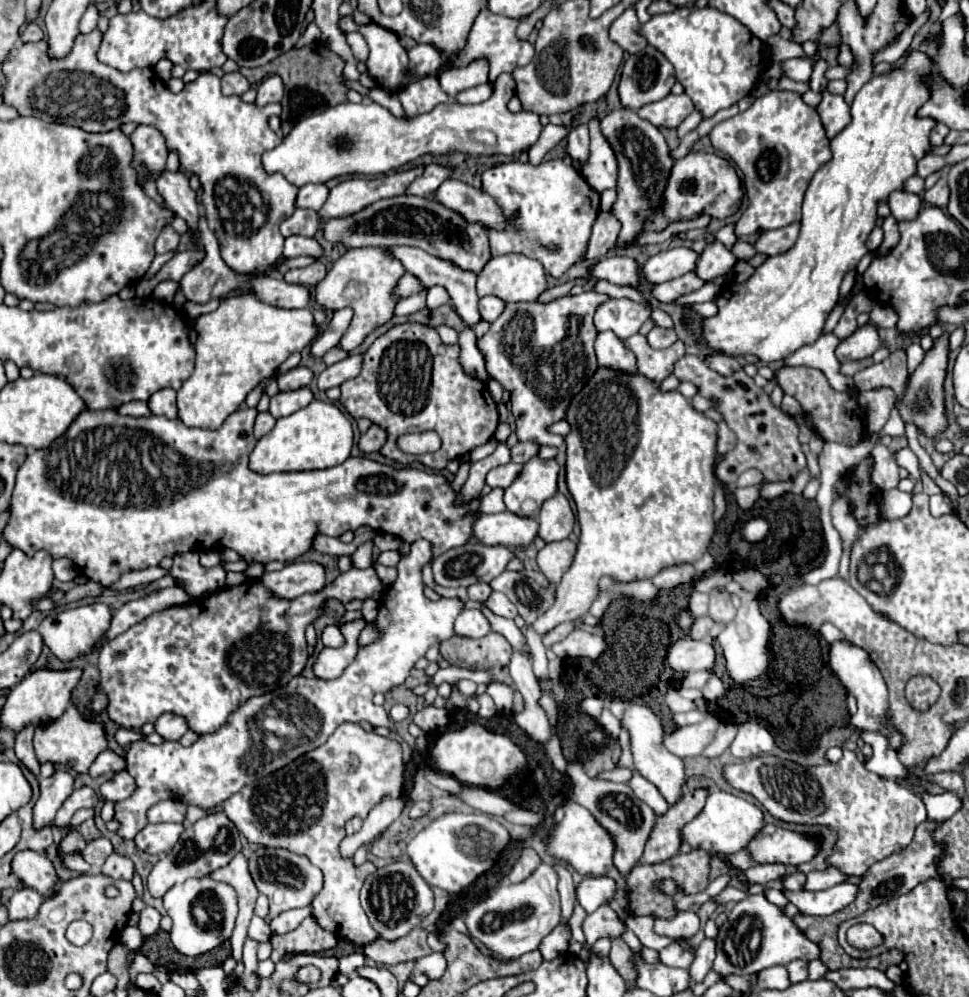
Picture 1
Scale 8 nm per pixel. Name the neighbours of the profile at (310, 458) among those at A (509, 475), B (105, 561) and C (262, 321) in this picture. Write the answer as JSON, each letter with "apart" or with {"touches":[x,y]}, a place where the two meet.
{"A":"apart","B":{"touches":[287,471]},"C":"apart"}

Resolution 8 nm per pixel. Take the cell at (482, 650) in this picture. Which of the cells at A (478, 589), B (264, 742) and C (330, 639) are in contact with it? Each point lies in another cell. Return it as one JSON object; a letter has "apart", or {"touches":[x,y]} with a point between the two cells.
{"A":"apart","B":{"touches":[446,639]},"C":"apart"}

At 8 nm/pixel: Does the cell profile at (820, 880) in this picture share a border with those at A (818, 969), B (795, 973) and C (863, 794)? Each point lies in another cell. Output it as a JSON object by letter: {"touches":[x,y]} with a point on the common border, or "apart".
{"A":"apart","B":"apart","C":{"touches":[840,869]}}

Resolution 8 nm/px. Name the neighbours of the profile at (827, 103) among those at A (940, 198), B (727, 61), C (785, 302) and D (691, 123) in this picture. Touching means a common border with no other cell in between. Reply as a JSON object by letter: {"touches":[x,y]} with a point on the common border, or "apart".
{"A":"apart","B":"apart","C":{"touches":[845,125]},"D":"apart"}

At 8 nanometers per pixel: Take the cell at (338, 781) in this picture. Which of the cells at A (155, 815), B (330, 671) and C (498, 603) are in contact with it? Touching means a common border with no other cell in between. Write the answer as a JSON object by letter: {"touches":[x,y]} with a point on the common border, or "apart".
{"A":{"touches":[185,814]},"B":"apart","C":"apart"}

